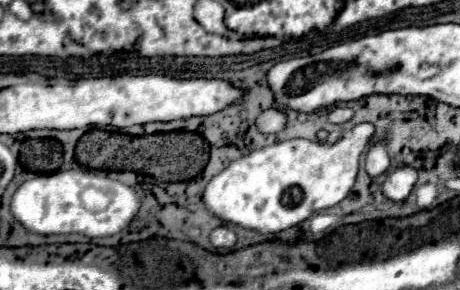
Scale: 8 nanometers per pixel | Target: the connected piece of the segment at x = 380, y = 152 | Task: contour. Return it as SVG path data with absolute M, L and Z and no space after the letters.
M372 145L368 155L366 155L366 173L370 177L378 177L384 175L390 167L390 157L386 153L384 145Z

